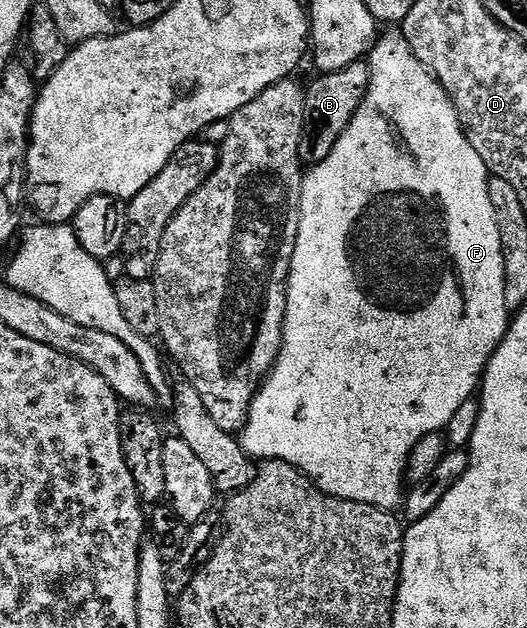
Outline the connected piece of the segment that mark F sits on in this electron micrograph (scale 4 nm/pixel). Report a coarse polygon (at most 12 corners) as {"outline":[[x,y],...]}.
{"outline":[[388,31],[304,175],[248,456],[396,511],[508,334],[487,167]]}

